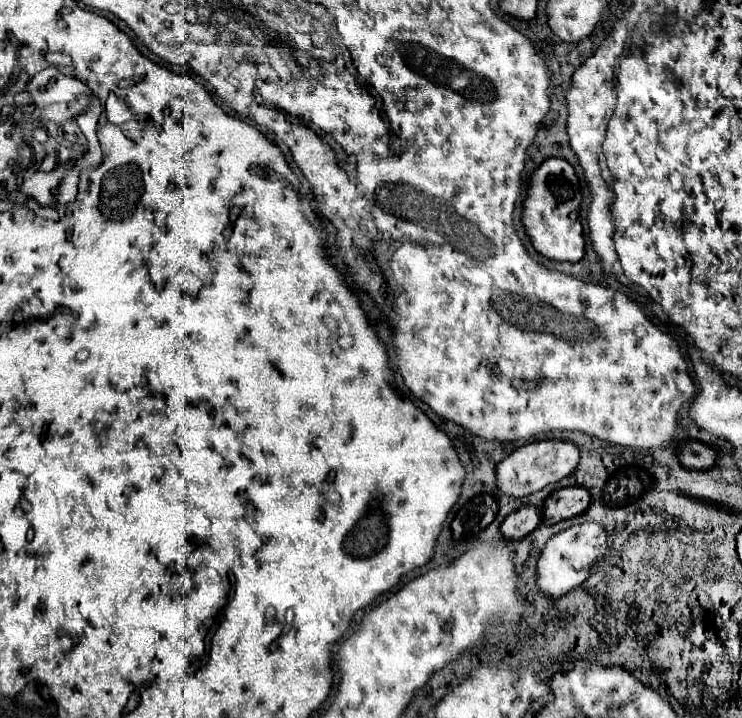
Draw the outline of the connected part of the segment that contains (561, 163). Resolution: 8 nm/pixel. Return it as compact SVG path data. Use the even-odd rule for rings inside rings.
M551 157L541 163L529 183L529 193L523 203L525 233L531 237L533 247L553 261L581 261L585 257L583 225L579 221L581 189L579 177L569 161Z

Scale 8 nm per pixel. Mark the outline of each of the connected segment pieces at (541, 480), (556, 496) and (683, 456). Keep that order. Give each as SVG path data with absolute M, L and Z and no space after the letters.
M553 439L553 441L535 441L523 445L497 465L497 487L513 497L527 497L551 483L569 477L577 469L579 459L581 459L581 451L571 441Z
M565 487L551 493L543 503L543 523L553 525L587 511L591 495L585 487Z
M685 441L679 449L679 459L689 469L711 469L719 459L719 451L699 441Z

